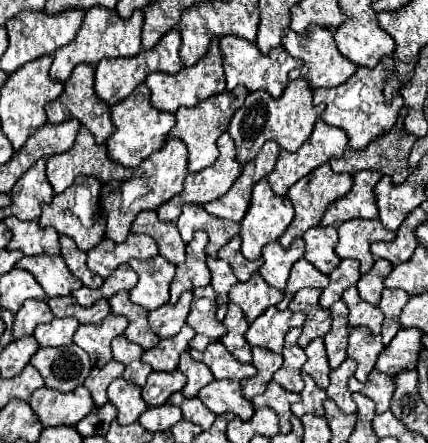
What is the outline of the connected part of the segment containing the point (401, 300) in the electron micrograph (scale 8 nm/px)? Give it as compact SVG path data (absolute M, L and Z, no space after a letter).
M384 289L382 291L382 301L380 301L380 309L384 313L384 323L382 323L382 343L388 345L390 339L400 331L400 313L404 309L404 305L408 303L408 295L404 291L398 289Z

